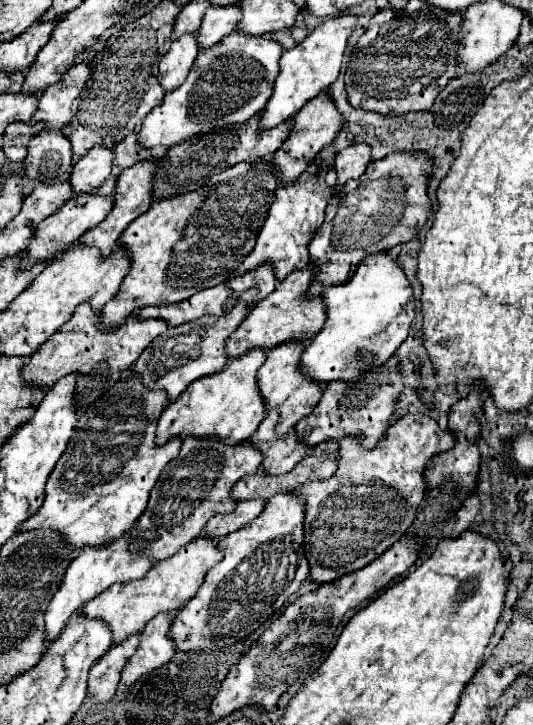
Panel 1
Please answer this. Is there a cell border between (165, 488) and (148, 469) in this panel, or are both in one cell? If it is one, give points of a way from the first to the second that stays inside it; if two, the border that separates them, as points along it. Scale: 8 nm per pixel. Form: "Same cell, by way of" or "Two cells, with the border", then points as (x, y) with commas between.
Two cells, with the border (130, 530), (140, 518), (140, 515), (146, 510), (150, 493), (156, 481), (159, 481), (162, 471), (164, 471), (172, 459), (178, 456), (183, 438)

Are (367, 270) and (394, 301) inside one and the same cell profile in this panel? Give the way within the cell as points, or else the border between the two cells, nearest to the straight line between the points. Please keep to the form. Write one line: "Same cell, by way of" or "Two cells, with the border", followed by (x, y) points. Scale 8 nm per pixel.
Same cell, by way of (383, 285)

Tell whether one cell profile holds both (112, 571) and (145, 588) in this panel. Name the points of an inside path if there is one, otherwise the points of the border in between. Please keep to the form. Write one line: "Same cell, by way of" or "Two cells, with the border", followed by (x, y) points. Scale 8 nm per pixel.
Two cells, with the border (81, 612), (82, 607), (88, 601), (107, 591), (113, 584), (129, 583), (143, 579), (153, 564)

